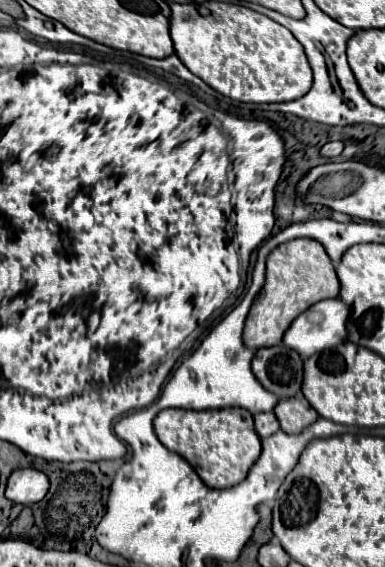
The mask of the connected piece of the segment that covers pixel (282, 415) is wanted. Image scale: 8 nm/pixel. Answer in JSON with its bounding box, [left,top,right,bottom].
[274,396,318,434]

